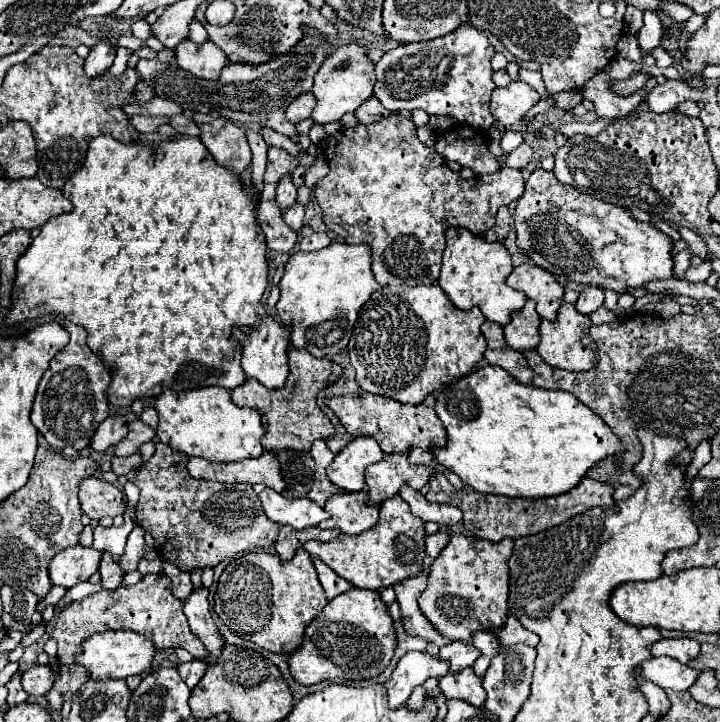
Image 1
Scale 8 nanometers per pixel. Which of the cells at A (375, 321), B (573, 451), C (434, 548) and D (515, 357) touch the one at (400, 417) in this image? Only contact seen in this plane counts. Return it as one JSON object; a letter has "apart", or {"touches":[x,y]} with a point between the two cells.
{"A":{"touches":[397,400]},"B":{"touches":[442,423]},"C":"apart","D":"apart"}

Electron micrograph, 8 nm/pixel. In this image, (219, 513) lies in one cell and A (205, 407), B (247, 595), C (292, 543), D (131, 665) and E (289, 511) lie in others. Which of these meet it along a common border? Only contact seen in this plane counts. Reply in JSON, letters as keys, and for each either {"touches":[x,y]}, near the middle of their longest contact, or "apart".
{"A":{"touches":[175,449]},"B":{"touches":[249,551]},"C":{"touches":[277,536]},"D":"apart","E":{"touches":[265,513]}}

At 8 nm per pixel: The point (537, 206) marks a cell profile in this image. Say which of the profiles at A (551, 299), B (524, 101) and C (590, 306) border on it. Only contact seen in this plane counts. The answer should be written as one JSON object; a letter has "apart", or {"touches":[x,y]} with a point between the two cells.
{"A":{"touches":[542,268]},"B":"apart","C":{"touches":[596,286]}}

